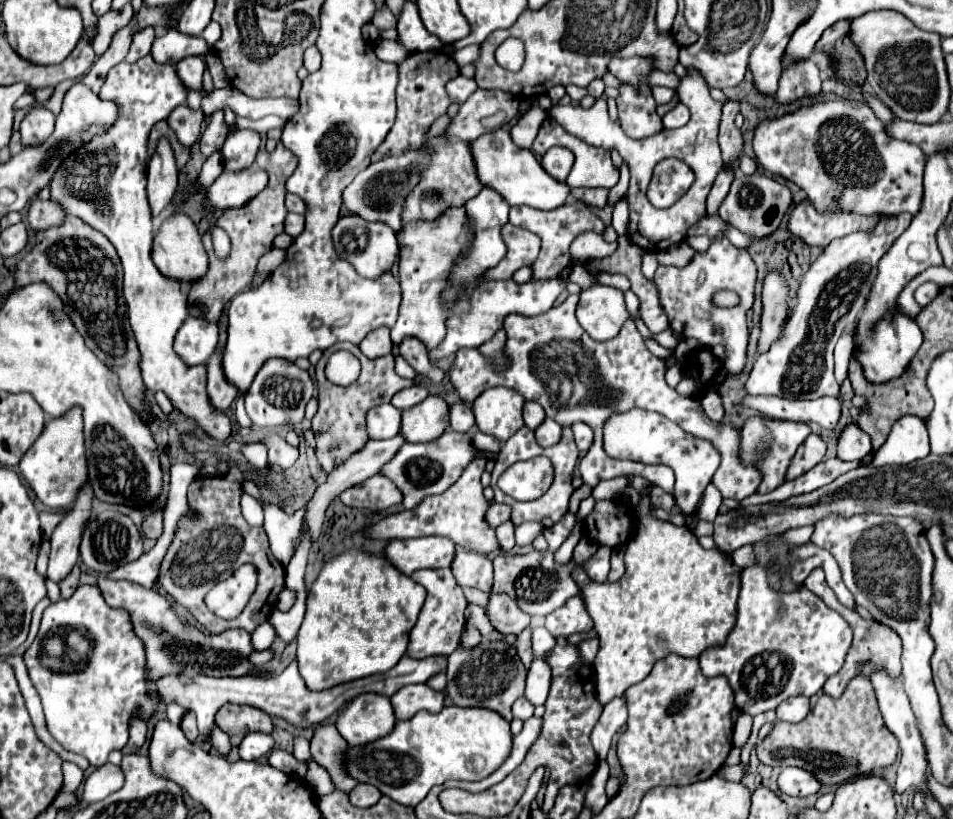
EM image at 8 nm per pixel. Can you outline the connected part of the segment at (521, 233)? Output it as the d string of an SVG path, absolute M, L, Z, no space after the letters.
M507 223L507 227L501 229L501 237L505 239L507 245L505 259L501 259L501 263L491 267L485 279L509 279L517 269L533 265L539 255L541 239L531 231Z

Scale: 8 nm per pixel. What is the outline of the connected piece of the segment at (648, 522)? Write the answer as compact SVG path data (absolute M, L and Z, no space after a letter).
M651 511L647 515L639 515L637 519L633 535L627 543L624 557L627 571L621 581L597 583L589 579L581 566L595 554L598 547L597 543L589 542L585 537L579 539L573 551L575 567L571 571L571 577L581 591L587 613L591 615L601 641L599 653L593 662L593 674L597 699L605 707L611 699L623 697L627 687L643 681L653 669L655 661L665 657L667 653L677 653L681 657L699 657L703 649L723 643L735 623L741 571L735 567L727 553L719 549L703 549L691 529L673 525L671 521L663 521Z

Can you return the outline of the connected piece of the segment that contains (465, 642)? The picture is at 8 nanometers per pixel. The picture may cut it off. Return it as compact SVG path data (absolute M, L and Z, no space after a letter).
M467 625L465 627L465 631L463 631L463 639L461 639L461 647L463 649L473 649L473 647L477 647L479 643L481 643L481 633L477 631L477 629L473 629L471 625Z

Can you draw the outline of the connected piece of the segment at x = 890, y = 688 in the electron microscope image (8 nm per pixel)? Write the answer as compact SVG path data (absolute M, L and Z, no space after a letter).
M879 667L877 671L873 671L873 675L869 679L875 687L879 709L881 709L881 715L885 719L885 725L897 737L899 747L901 747L901 761L899 761L899 769L897 769L895 791L900 794L908 789L925 789L925 777L929 773L929 763L927 763L927 757L925 757L925 745L923 745L923 739L919 735L915 715L911 711L909 697L905 695L901 677L893 679L893 677L885 675L885 671L881 671L881 667Z

